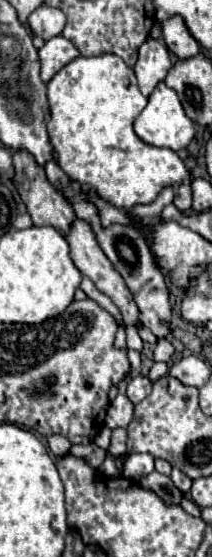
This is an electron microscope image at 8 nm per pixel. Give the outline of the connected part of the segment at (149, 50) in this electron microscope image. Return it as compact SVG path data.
M149 37L139 49L139 59L133 67L141 93L151 95L157 83L161 83L167 77L171 67L173 67L173 61L171 61L167 47L161 43L161 39L157 41Z

